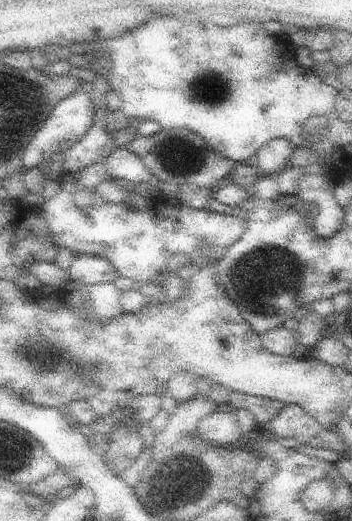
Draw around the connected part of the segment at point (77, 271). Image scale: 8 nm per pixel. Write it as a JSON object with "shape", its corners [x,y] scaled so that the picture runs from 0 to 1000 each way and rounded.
{"shape":[[[216,488],[193,518],[193,534],[239,545],[321,543],[341,532],[330,516],[287,491]]]}

